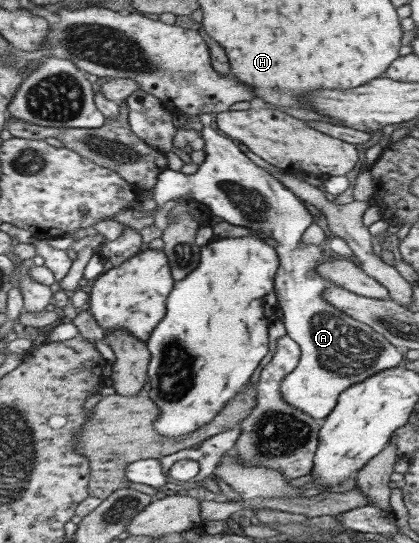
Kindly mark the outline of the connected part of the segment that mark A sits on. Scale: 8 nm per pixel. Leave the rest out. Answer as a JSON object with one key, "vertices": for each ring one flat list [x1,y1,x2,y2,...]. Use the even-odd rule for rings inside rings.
{"vertices":[[200,114,198,122,202,124,200,133,204,140,205,157,197,170,183,177,159,177,154,186,143,190,144,196,156,202,166,202,188,195,199,207,206,208,222,221,258,229,278,242,274,247,279,262,273,280,275,297,283,314,286,336,299,346,299,361,294,370,281,380,279,392,284,402,321,422,334,408,342,390,379,370,398,367,402,351,321,298,329,284,315,271,315,266,324,256,320,254,318,245,300,244,300,235,315,221,304,207,304,202,296,199,271,173,252,163,238,149,235,140,215,128,212,116]]}

